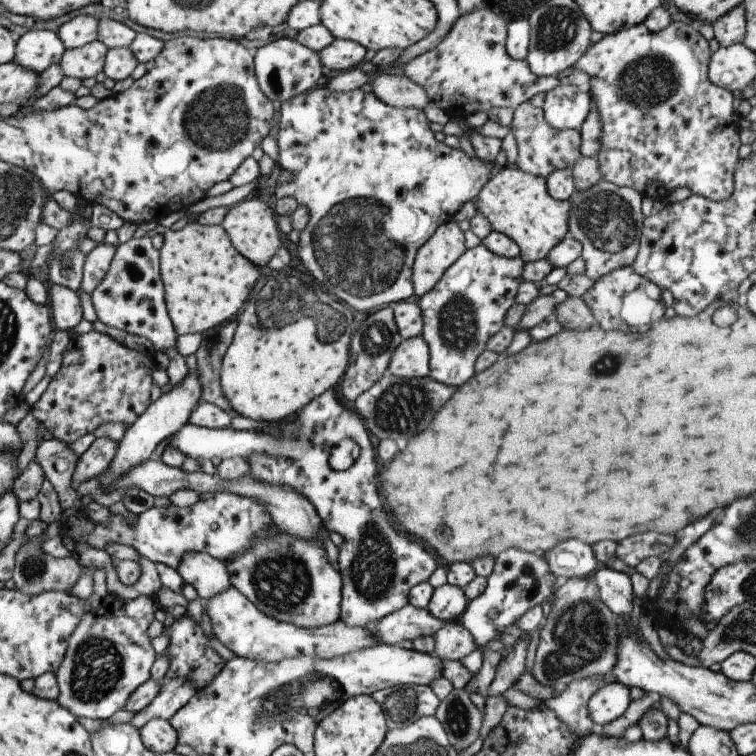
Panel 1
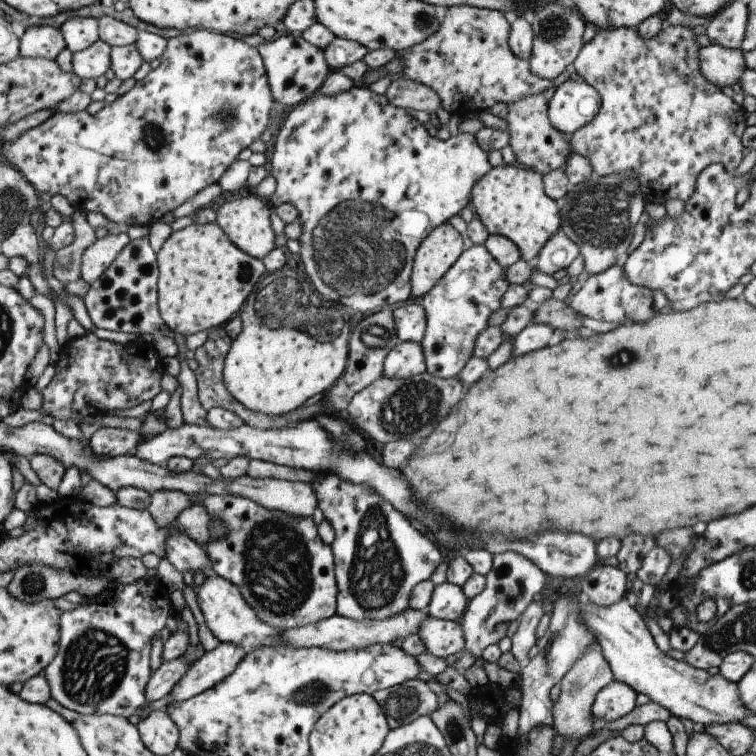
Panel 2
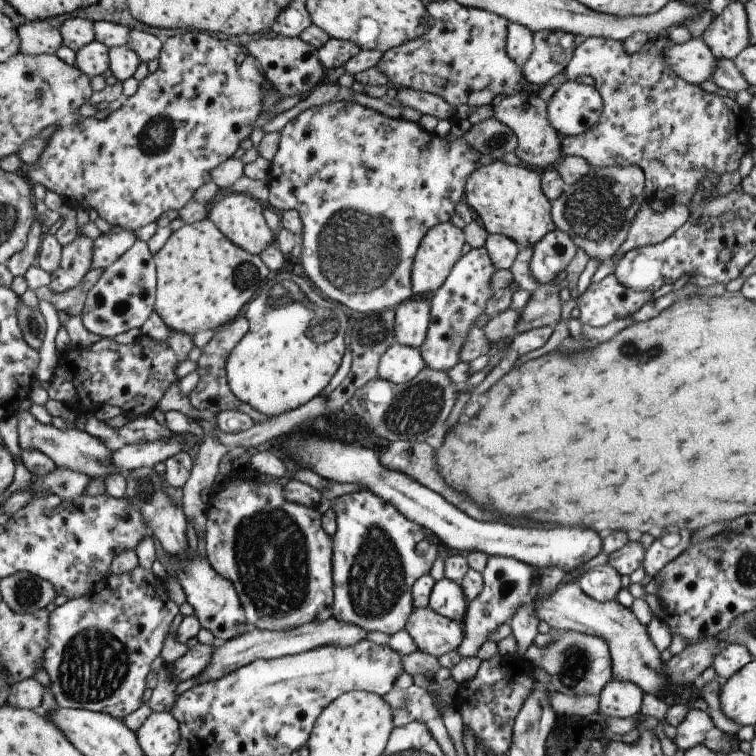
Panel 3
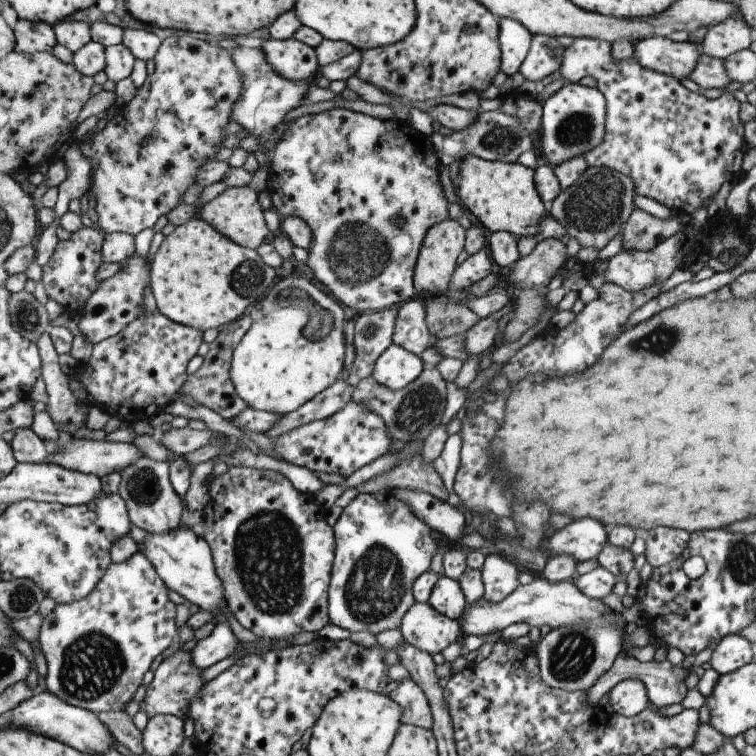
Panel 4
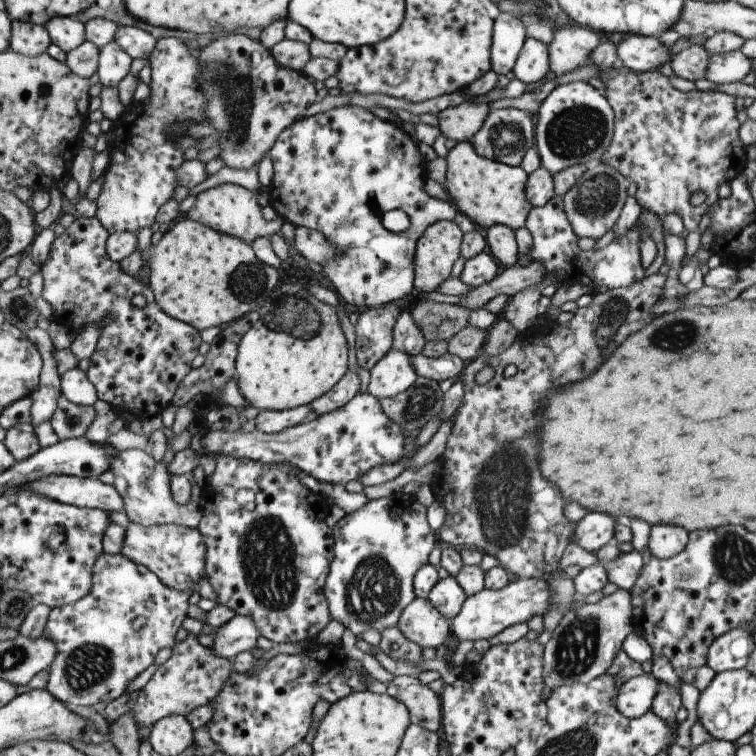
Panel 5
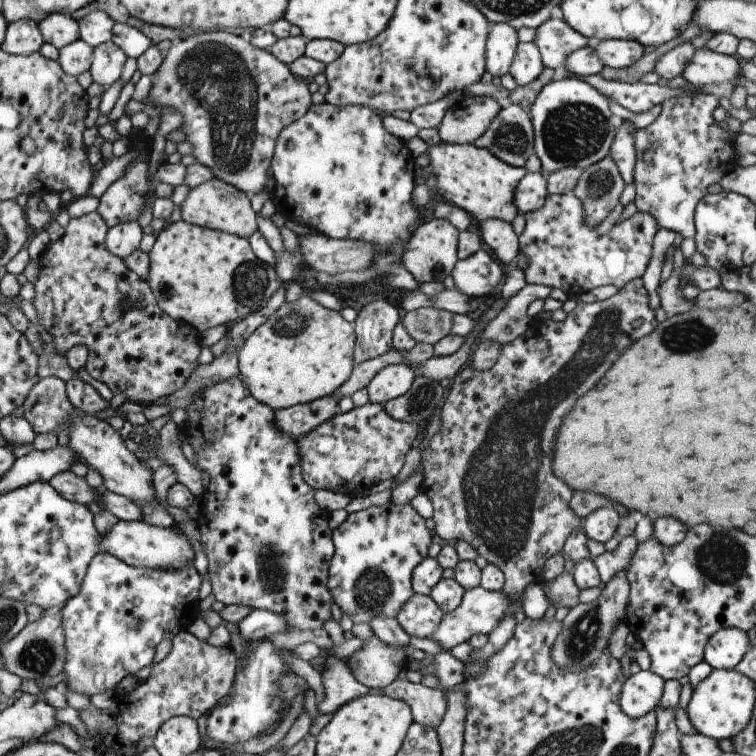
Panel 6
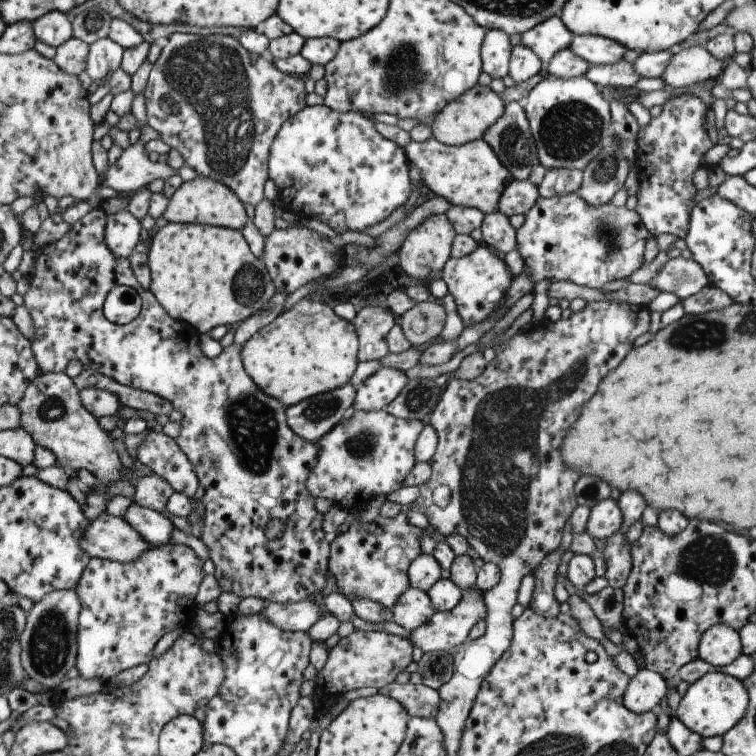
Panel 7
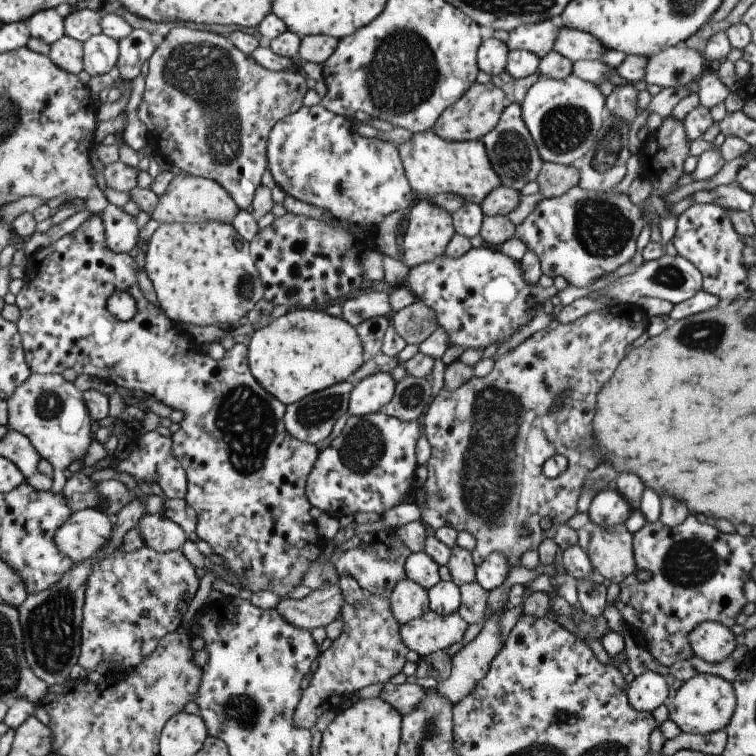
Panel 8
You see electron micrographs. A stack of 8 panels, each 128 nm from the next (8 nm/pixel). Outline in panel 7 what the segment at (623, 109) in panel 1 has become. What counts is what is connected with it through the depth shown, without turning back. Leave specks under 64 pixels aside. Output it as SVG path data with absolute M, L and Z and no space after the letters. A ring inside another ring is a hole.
M555 15L520 34L518 44L533 50L542 66L547 66L555 52L569 48L571 38L573 34L563 26L560 17ZM675 96L664 102L657 117L638 128L636 168L638 186L635 212L640 222L652 236L659 234L675 234L685 238L689 212L693 208L693 197L696 190L692 177L696 170L704 165L702 157L713 147L705 129L705 114L708 109L699 96Z

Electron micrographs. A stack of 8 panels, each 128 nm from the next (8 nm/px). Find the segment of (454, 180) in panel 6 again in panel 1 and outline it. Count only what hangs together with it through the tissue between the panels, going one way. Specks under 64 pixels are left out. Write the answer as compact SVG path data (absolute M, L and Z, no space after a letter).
M505 164L495 170L477 193L476 199L476 212L487 218L492 231L505 234L517 244L518 256L524 263L545 259L549 250L567 234L569 199L559 201L551 198L547 194L545 178L533 176L515 166Z

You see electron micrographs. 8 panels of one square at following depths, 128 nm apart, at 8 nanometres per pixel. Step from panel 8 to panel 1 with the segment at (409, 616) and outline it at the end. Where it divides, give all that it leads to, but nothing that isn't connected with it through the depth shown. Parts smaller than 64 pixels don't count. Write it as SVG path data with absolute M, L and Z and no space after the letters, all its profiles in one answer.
M450 622L441 626L432 636L434 652L441 661L459 661L477 646L473 642L473 636L457 622Z

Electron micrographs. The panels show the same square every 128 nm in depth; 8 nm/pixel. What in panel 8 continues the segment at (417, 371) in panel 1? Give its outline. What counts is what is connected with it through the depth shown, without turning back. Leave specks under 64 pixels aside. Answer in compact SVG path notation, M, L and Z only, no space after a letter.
M377 372L353 383L347 405L350 416L365 416L377 412L391 400L396 381L389 372Z

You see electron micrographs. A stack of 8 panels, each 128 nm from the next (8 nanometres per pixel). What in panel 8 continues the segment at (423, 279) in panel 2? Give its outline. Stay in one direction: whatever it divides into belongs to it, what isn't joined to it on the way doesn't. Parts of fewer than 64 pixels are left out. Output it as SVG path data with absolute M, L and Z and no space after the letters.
M427 198L415 199L408 213L407 228L401 238L401 262L407 268L413 268L423 262L431 262L437 256L443 256L447 242L454 233L450 213L445 212L443 208L437 208Z

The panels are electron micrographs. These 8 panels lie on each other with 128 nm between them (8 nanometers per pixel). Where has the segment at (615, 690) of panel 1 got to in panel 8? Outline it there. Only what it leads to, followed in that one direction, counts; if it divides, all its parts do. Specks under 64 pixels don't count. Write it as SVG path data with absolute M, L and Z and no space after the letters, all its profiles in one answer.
M652 671L634 676L626 687L626 698L629 704L639 712L651 713L669 696L669 687L665 680L666 678Z

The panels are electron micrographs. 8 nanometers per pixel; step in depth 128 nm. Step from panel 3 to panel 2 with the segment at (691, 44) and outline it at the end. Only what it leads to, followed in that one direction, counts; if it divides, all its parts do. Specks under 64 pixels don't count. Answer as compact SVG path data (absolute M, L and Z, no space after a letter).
M717 44L701 47L699 67L703 78L711 84L728 89L739 82L741 74L747 70L740 48L731 50Z

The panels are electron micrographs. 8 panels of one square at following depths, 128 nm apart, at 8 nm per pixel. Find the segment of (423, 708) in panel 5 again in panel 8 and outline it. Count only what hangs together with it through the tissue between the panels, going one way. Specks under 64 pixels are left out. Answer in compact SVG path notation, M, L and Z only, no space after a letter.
M389 682L382 685L379 698L385 700L387 704L391 704L400 715L411 712L413 708L417 708L421 704L421 700L425 698L427 689L421 688L417 683L403 683L394 685Z

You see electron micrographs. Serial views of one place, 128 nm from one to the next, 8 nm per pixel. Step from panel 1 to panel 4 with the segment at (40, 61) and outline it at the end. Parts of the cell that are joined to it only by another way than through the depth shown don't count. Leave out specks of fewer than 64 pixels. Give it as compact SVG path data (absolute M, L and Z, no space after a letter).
M17 19L12 31L14 50L19 54L49 53L56 43L52 26L45 22Z

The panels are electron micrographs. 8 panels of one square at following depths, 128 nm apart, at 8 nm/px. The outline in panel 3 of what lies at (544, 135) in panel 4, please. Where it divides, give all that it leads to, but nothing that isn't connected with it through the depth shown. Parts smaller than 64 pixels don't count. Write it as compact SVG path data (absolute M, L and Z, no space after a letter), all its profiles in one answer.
M565 81L546 103L546 118L560 138L577 137L597 124L602 97L591 85Z

